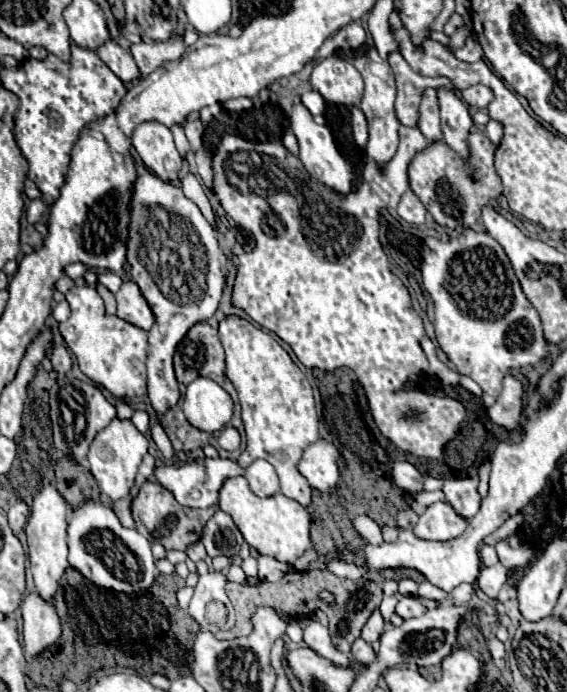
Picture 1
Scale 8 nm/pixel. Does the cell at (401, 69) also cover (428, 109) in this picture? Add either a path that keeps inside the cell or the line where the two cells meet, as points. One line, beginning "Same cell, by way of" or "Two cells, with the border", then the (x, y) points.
Two cells, with the border (417, 125), (419, 117), (418, 109), (420, 104), (420, 95), (428, 87), (436, 89)

